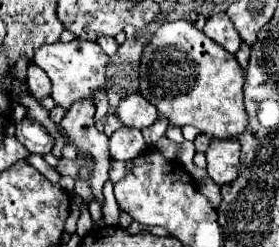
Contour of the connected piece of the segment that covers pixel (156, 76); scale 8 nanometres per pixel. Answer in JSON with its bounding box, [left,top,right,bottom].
[139,20,249,138]

